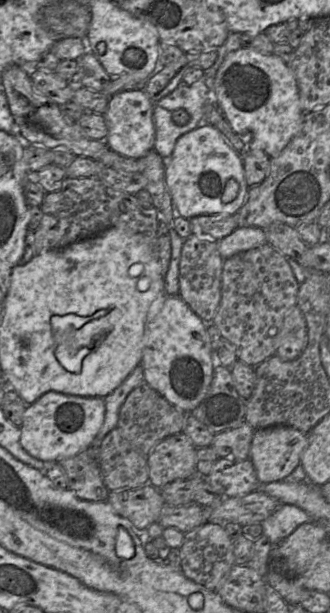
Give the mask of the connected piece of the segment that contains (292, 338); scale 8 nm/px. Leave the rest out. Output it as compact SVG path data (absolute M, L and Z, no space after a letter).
M296 304L285 315L278 334L276 355L283 360L293 360L301 355L308 342L307 323Z

